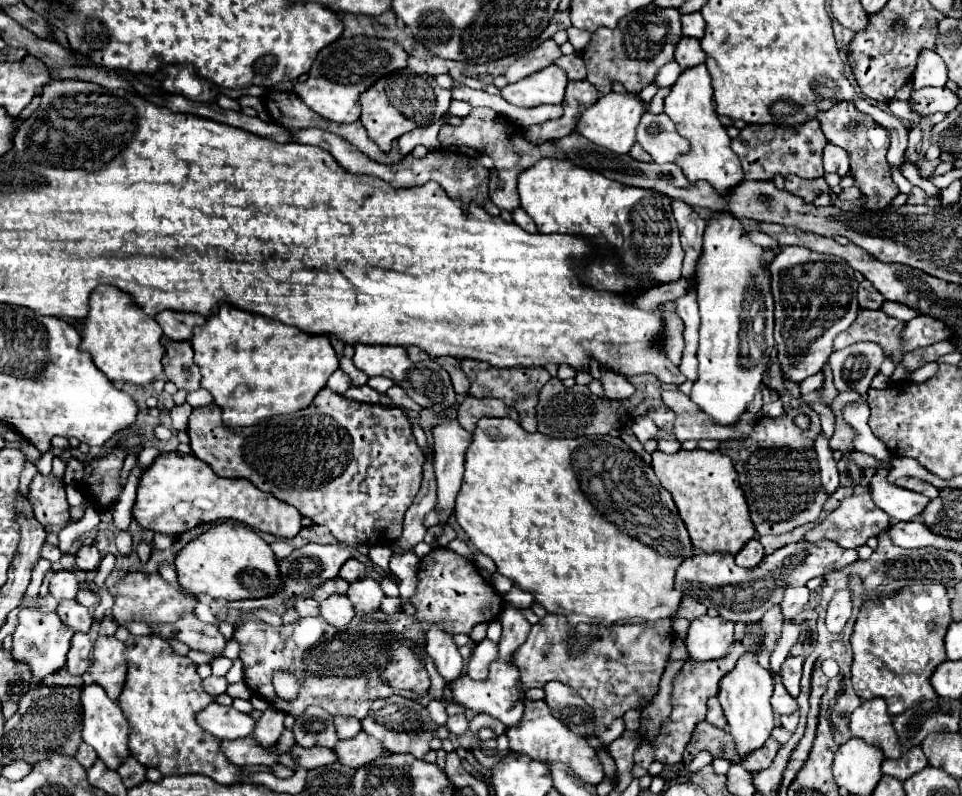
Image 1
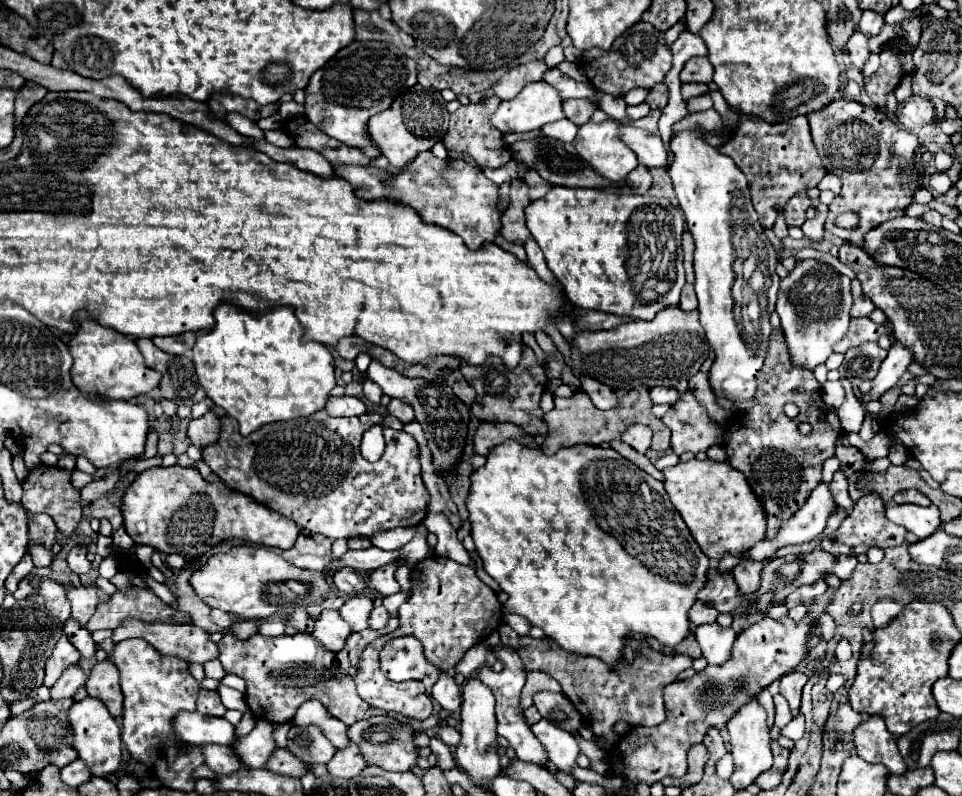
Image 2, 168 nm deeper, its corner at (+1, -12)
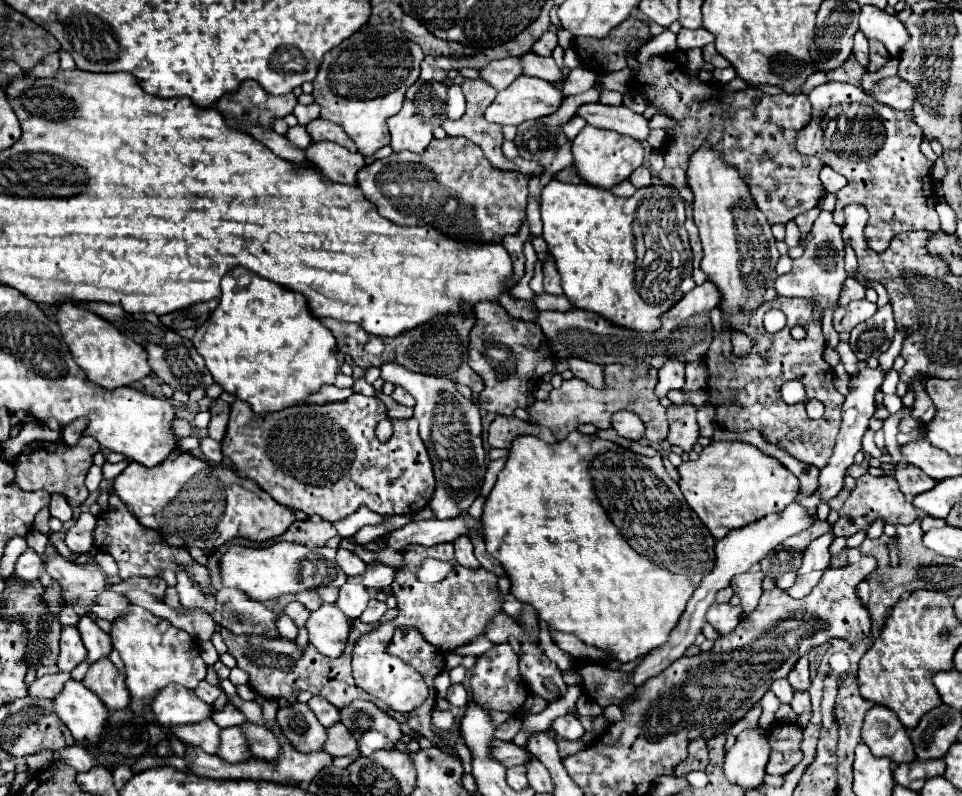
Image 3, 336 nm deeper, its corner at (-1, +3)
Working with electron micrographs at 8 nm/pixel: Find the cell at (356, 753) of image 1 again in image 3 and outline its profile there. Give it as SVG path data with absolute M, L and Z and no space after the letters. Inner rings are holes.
M341 722L327 728L327 744L323 746L325 752L329 752L331 756L351 756L353 752L359 750L357 740L351 736L351 730L347 726L343 726Z

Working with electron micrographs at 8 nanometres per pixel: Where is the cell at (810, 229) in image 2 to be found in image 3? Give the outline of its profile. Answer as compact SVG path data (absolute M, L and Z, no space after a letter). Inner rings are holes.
M821 210L819 218L813 222L813 228L807 236L807 248L805 254L799 260L793 260L793 270L789 274L783 274L775 280L775 290L781 296L791 296L791 298L805 298L815 306L815 316L823 318L825 308L835 308L839 306L841 298L841 288L847 278L845 272L845 252L843 252L843 238L841 238L841 228L833 222L831 212Z

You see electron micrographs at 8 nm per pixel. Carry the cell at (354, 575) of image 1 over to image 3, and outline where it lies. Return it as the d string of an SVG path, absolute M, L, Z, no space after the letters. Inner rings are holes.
M337 550L337 564L343 568L347 576L361 576L367 570L367 564L351 550Z

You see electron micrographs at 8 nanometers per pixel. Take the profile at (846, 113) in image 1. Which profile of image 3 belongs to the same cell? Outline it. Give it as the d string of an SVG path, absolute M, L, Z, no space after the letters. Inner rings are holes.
M827 82L827 84L821 84L817 88L813 88L813 92L809 92L809 100L813 104L813 118L811 122L799 132L797 136L797 150L803 152L803 154L813 154L813 156L819 156L823 160L823 164L831 166L835 172L843 174L847 178L847 186L841 188L837 192L837 204L835 204L835 210L833 210L833 218L835 218L835 224L843 224L843 206L851 204L851 202L857 202L857 204L863 204L867 210L869 210L869 220L867 220L867 226L865 226L865 240L869 244L869 248L873 248L875 252L883 252L887 248L887 244L891 242L893 236L901 234L901 232L911 232L911 230L939 230L939 216L935 212L935 204L937 204L937 196L935 196L935 190L931 194L931 166L933 162L929 158L923 156L923 152L919 150L919 144L921 144L921 136L923 136L923 130L913 122L911 114L909 112L901 112L901 110L895 110L895 108L889 108L887 104L881 104L877 102L873 96L869 96L861 86L855 86L855 84L845 84L845 82Z

